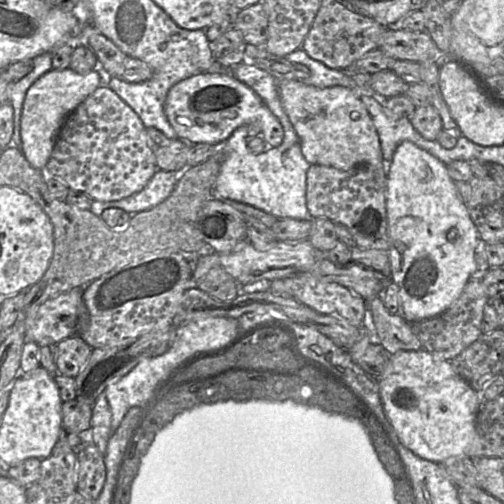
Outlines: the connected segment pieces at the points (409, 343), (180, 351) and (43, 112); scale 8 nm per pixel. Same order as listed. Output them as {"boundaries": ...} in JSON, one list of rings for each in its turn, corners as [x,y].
{"boundaries":[[[[380,296],[373,297],[367,302],[375,326],[375,340],[388,355],[399,351],[418,351],[423,348],[413,333],[410,323],[402,315],[390,314]]],[[[205,317],[193,318],[173,327],[175,338],[170,348],[163,354],[140,361],[126,375],[104,390],[112,413],[112,433],[119,427],[124,416],[132,407],[146,407],[158,387],[179,367],[204,354],[219,352],[234,343],[243,333],[237,318]]],[[[70,68],[52,69],[31,85],[22,108],[20,132],[22,153],[32,167],[45,172],[45,166],[66,118],[100,86],[101,75],[97,69],[79,74]]]]}

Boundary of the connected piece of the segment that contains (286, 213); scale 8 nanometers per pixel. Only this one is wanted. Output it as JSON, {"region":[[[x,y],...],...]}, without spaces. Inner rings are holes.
{"region":[[[276,100],[268,103],[283,126],[283,142],[276,148],[268,148],[261,154],[253,154],[247,148],[247,126],[238,127],[230,137],[222,143],[222,153],[219,154],[220,170],[214,184],[214,193],[220,199],[236,201],[260,209],[277,219],[292,218],[297,220],[312,219],[306,206],[306,173],[310,164],[301,152],[299,138],[285,111],[282,112]]]}

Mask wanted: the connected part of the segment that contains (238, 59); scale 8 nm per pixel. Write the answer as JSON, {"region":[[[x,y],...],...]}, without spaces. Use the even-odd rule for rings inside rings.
{"region":[[[231,27],[215,41],[210,42],[210,49],[216,62],[225,69],[231,69],[243,62],[246,44],[240,32]]]}

